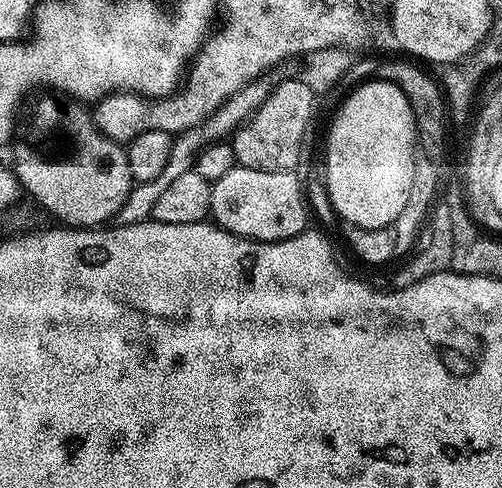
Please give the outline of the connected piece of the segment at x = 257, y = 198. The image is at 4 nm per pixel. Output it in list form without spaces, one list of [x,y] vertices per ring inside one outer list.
[[[235,166],[212,184],[210,205],[211,218],[216,226],[232,235],[252,239],[256,243],[277,243],[293,239],[295,235],[309,230],[309,202],[306,187],[300,183],[296,171],[263,171]]]

